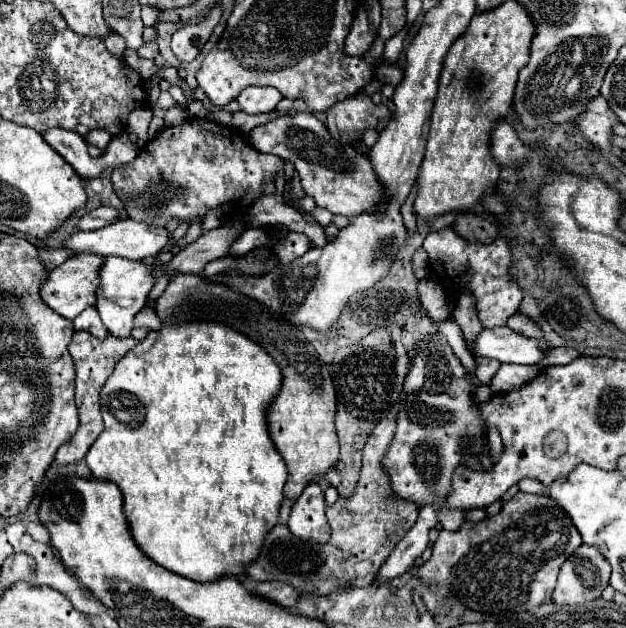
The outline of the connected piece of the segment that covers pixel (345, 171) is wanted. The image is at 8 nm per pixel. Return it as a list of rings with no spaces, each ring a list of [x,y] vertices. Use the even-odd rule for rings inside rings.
[[[311,112],[279,116],[269,120],[267,124],[255,126],[249,132],[249,142],[259,152],[275,154],[291,162],[299,174],[305,196],[311,196],[319,208],[325,208],[331,214],[343,214],[347,218],[353,218],[365,210],[375,210],[383,202],[383,192],[381,186],[375,182],[369,158],[361,154],[359,168],[359,152],[349,144],[337,144],[333,136],[327,138],[325,124],[317,120]]]

